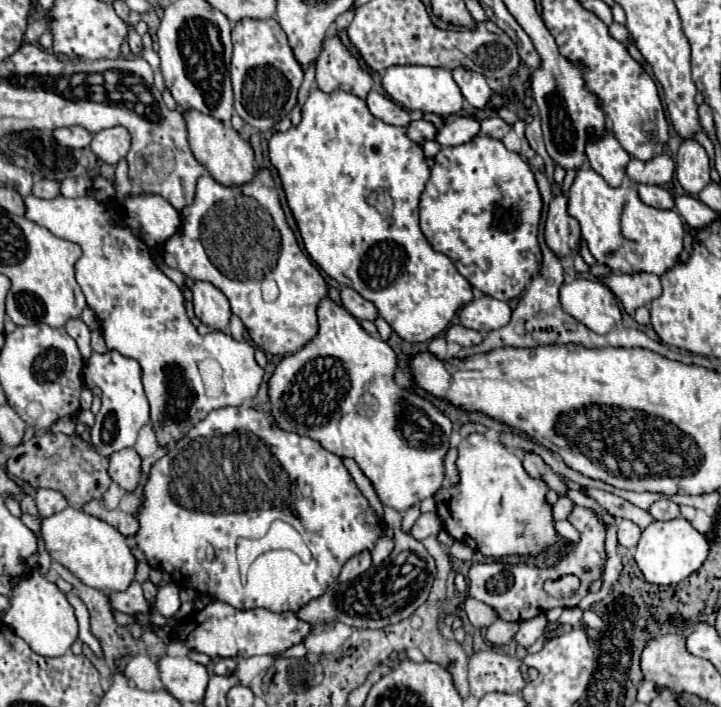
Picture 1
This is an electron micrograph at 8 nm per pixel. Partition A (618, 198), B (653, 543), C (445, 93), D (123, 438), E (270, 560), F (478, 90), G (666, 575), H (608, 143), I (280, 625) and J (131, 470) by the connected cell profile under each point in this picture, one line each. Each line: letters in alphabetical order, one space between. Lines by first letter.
A
B G
C
D
E
F
H
I
J

